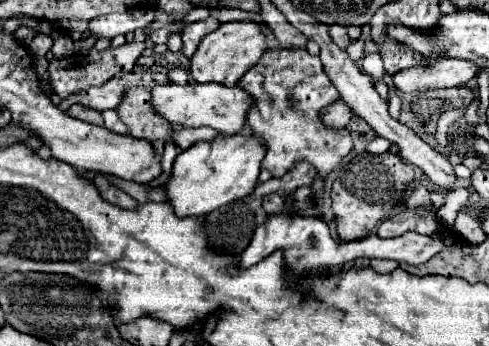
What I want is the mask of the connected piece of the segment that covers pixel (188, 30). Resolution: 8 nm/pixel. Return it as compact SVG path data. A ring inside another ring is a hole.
M208 16L206 20L188 22L186 28L182 30L182 42L184 42L182 54L188 56L188 58L192 58L192 54L196 52L196 48L198 48L198 44L200 44L200 40L202 40L206 34L214 32L218 26L220 26L220 22L218 22L216 18L212 18L212 16Z

